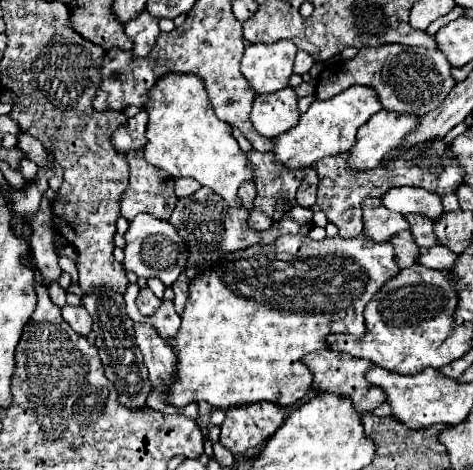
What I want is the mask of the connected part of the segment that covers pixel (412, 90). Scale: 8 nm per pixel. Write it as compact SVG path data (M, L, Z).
M388 43L378 47L364 47L350 61L328 65L316 81L316 97L330 99L352 85L368 85L378 93L384 109L424 115L444 101L454 83L456 81L450 77L450 63L444 53L436 49L414 49L398 43Z

